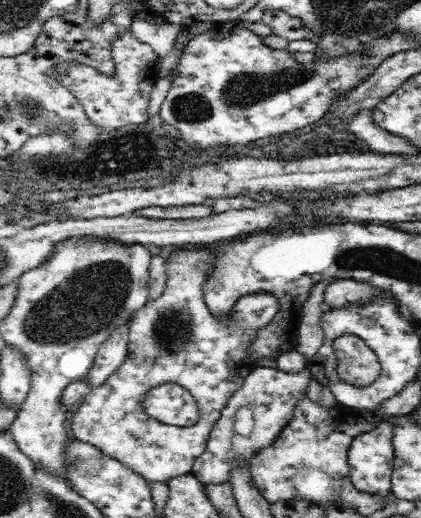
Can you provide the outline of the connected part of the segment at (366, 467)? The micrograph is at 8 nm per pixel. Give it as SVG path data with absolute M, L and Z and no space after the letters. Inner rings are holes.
M385 420L377 424L371 431L360 433L351 442L348 451L349 478L359 491L382 496L391 489L394 466L393 435L394 425L391 421Z

